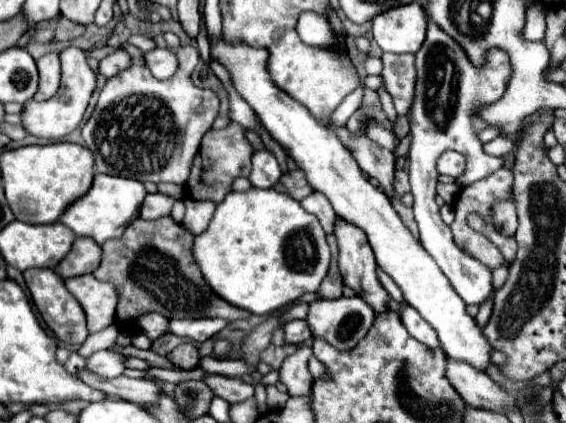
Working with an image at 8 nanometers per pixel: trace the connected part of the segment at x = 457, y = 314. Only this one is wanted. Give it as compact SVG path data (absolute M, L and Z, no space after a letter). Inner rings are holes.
M221 35L217 41L211 43L211 57L229 71L235 91L251 105L251 109L257 113L271 137L287 149L289 157L305 173L305 179L313 187L313 191L323 193L341 219L353 223L367 235L377 265L397 283L397 287L403 291L405 301L415 307L437 331L441 339L441 349L449 357L463 359L475 369L485 371L485 367L489 365L491 345L483 337L481 329L475 325L475 319L467 315L465 303L457 297L451 283L439 271L437 263L429 257L423 245L403 225L403 221L391 207L387 195L365 179L363 171L359 169L351 153L343 147L343 143L337 139L337 135L327 129L327 125L311 117L305 105L293 101L287 91L279 89L273 83L271 73L267 69L269 53L265 49L257 49L245 43L229 43Z

